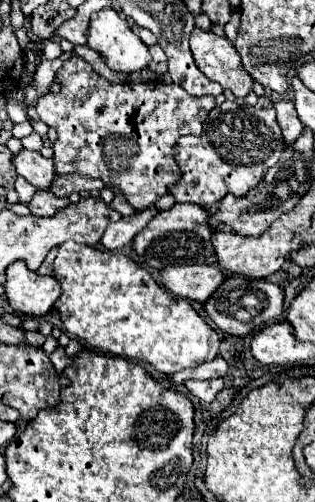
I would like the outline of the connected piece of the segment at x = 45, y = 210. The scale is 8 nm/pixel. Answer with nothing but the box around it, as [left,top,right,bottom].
[26,190,70,216]

